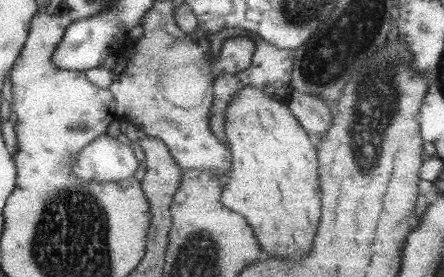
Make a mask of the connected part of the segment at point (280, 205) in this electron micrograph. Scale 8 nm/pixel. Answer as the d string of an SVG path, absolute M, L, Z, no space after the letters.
M251 85L232 96L225 109L224 129L231 153L231 168L222 184L220 201L245 219L265 256L302 257L312 245L320 215L320 201L316 201L320 199L316 175L317 151L310 144L306 132L284 102L264 96L262 91Z

